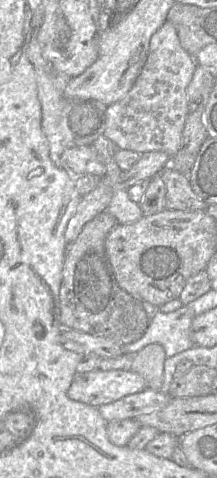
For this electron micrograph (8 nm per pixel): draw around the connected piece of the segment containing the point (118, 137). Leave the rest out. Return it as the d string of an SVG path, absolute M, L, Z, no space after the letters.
M165 22L151 37L147 61L130 91L106 110L103 136L118 149L140 154L162 151L173 157L181 148L186 119L191 111L187 88L198 64L180 44L177 30Z

